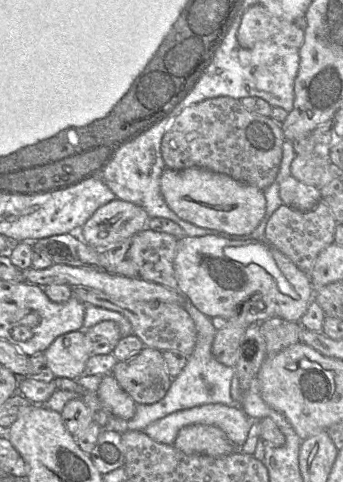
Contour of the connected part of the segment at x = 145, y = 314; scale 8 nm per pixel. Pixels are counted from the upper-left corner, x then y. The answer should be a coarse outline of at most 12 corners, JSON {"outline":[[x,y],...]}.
{"outline":[[71,288],[84,304],[123,315],[145,347],[194,350],[196,327],[182,305],[119,299]]}

